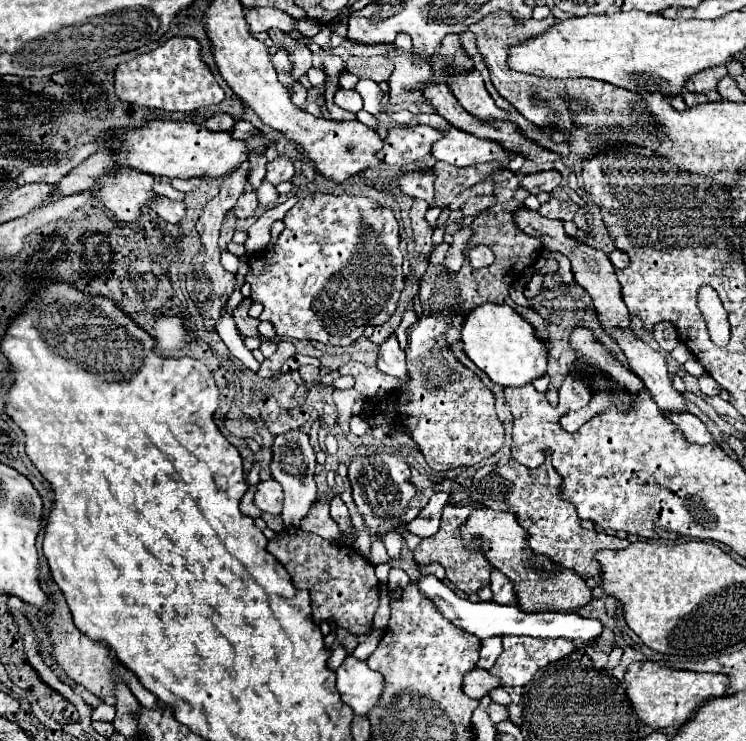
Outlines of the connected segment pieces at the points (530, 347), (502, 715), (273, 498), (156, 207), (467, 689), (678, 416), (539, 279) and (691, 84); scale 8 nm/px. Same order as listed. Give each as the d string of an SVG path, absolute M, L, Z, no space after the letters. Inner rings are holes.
M480 304L472 310L460 332L464 354L486 376L500 386L524 386L546 374L548 350L534 334L534 328L506 304Z
M490 702L490 706L488 706L488 716L490 716L490 720L496 724L496 722L500 722L500 720L506 720L506 718L508 718L508 712L506 712L504 706L500 706L500 704L496 704L496 702Z
M264 480L256 486L256 494L254 494L254 504L262 510L262 512L270 512L270 514L280 514L282 512L282 500L284 500L284 492L282 486L276 480Z
M154 198L152 202L148 202L148 208L154 210L162 220L166 220L170 224L178 224L186 214L184 202L174 202L168 198Z
M482 668L470 670L470 674L464 676L464 694L468 694L470 698L476 698L476 700L480 700L492 688L498 688L498 686L500 686L500 680Z
M662 412L662 414L666 418L670 418L670 422L684 434L684 438L688 442L696 442L696 444L710 444L710 442L714 442L712 436L708 434L706 426L696 416L692 416L690 412L676 412L676 414Z
M536 272L536 274L532 276L532 280L526 284L524 296L526 296L528 300L532 300L534 296L538 296L538 294L542 292L542 282L544 282L544 274L542 274L542 272Z
M714 66L712 70L702 70L700 74L692 74L686 82L686 90L690 92L706 92L716 90L720 78L726 76L726 66Z

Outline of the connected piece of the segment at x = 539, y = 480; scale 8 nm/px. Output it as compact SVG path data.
M550 454L540 468L528 468L518 462L508 462L504 466L496 464L482 464L478 466L476 474L472 476L470 486L470 502L478 504L480 508L490 508L498 512L512 512L516 514L516 520L526 532L528 544L534 554L544 554L554 564L564 566L568 570L574 570L580 574L580 578L588 580L600 574L600 566L594 560L594 554L598 550L622 550L628 546L628 540L618 540L616 536L584 530L580 526L580 518L570 502L564 502L560 498L560 474L552 468Z

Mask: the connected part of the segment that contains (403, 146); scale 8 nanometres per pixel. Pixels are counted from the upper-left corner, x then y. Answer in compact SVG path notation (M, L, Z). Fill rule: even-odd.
M398 126L390 128L382 150L376 154L386 164L408 166L430 154L430 146L444 134L430 126Z

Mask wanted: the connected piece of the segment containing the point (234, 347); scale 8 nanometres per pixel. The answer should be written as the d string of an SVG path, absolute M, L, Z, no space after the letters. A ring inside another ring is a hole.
M224 310L222 318L220 318L218 324L216 324L216 332L220 334L222 342L228 346L228 350L232 352L234 358L238 358L248 370L252 370L252 372L258 370L258 366L260 366L258 360L256 360L256 358L252 356L252 352L244 346L244 340L242 340L242 336L238 334L238 328L236 328L232 316L230 316L226 310Z

